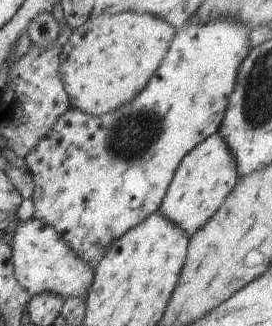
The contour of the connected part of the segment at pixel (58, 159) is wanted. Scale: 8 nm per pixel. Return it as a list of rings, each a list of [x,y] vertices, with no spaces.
[[[192,17],[183,26],[176,29],[175,36],[161,61],[160,67],[149,79],[146,87],[132,101],[101,116],[91,116],[70,107],[66,113],[62,114],[62,117],[59,117],[55,126],[39,141],[39,144],[24,158],[27,165],[26,169],[29,170],[35,185],[31,197],[34,204],[33,217],[50,224],[62,236],[62,239],[73,248],[73,252],[87,262],[93,270],[102,261],[108,246],[113,241],[121,238],[127,231],[142,223],[150,214],[158,211],[182,158],[200,142],[219,131],[224,114],[229,107],[229,95],[234,91],[236,85],[240,64],[252,48],[249,42],[249,31],[241,22],[231,18],[214,18],[206,24],[202,21],[196,21]]]

